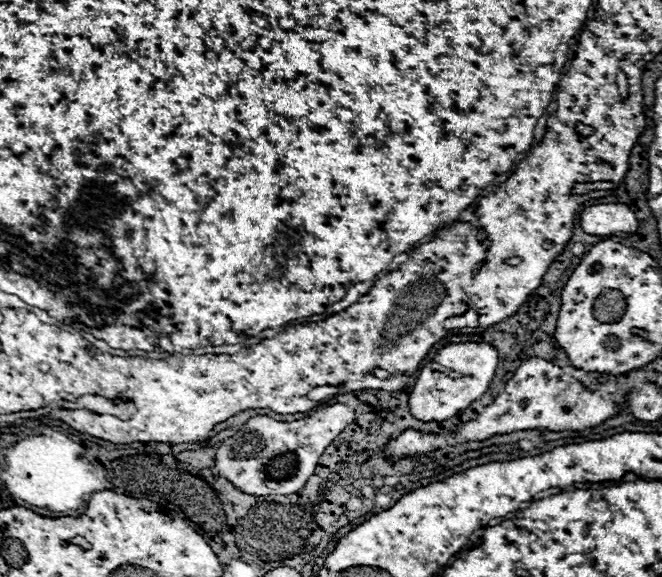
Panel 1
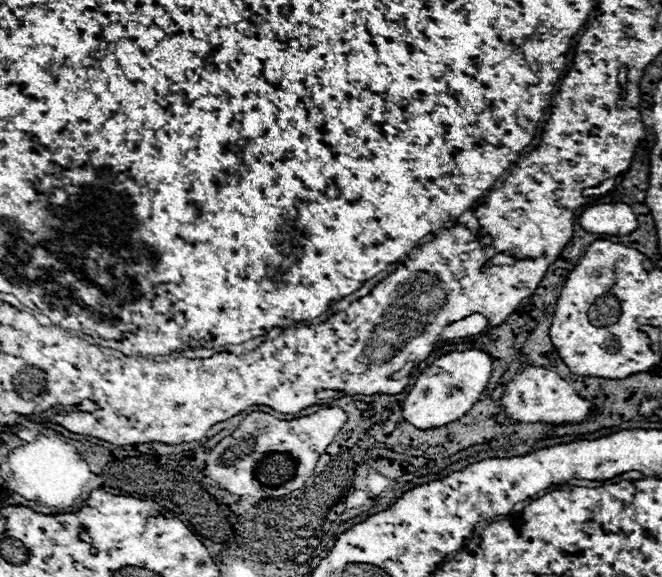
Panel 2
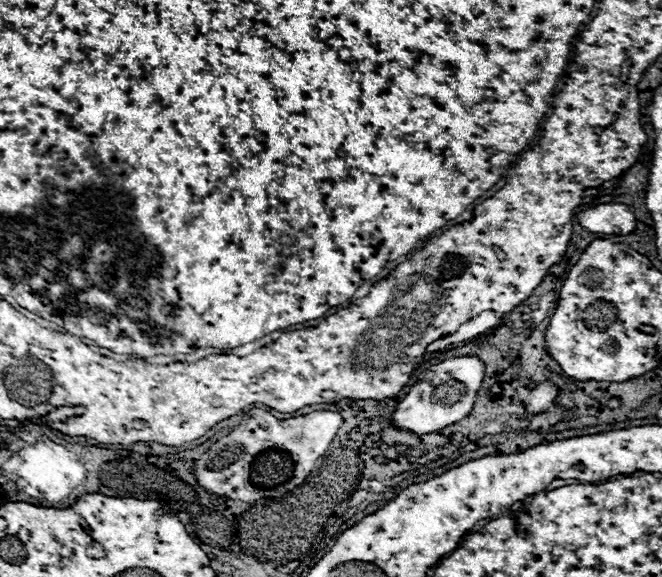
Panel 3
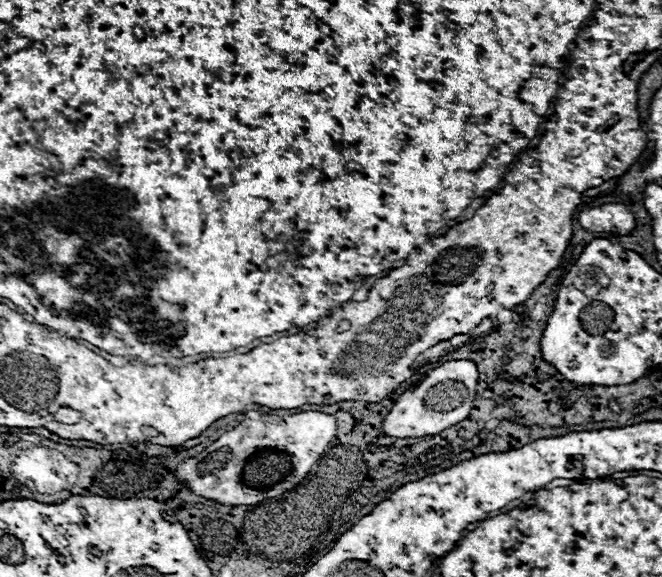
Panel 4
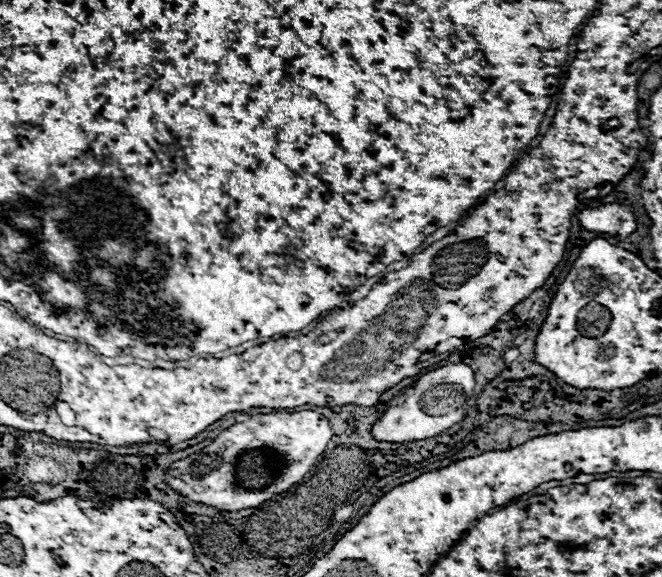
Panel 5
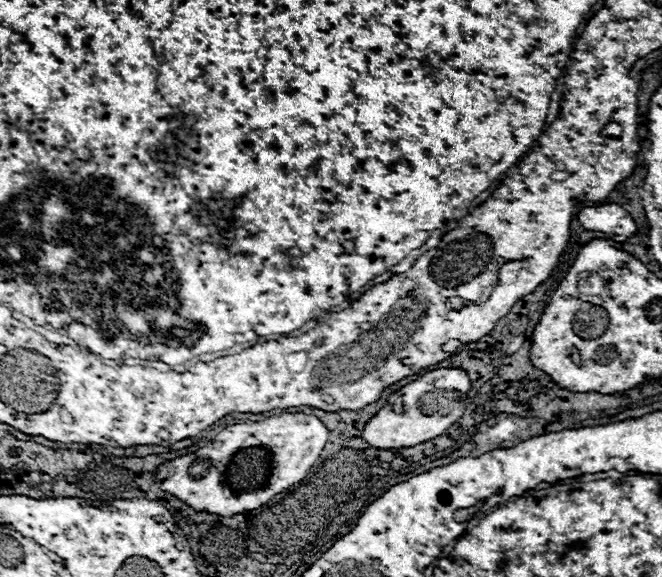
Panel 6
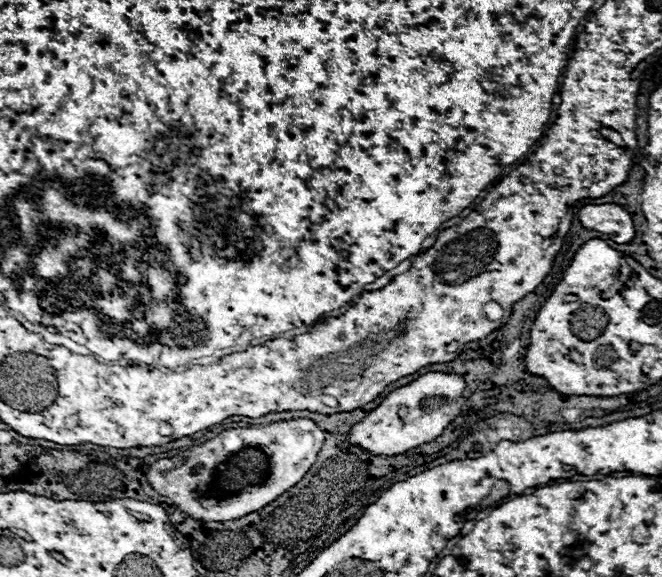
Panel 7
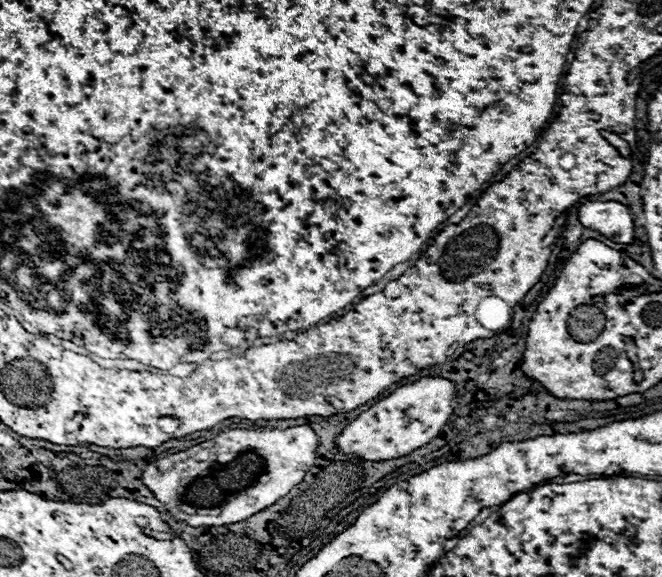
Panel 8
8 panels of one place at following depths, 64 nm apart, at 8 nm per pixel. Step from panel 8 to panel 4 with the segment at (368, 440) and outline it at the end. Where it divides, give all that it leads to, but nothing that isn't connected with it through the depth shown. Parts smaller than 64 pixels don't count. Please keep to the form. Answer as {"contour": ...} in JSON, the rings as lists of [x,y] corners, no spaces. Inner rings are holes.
{"contour":[[[470,360],[444,362],[442,366],[430,370],[420,384],[410,386],[404,394],[400,394],[400,398],[394,402],[392,410],[384,418],[380,434],[390,436],[390,438],[424,438],[424,436],[440,434],[442,430],[468,418],[472,400],[476,396],[476,384],[478,384],[478,370],[476,370],[474,362],[470,362]],[[452,382],[460,382],[464,388],[462,394],[458,390],[460,404],[456,408],[452,408],[452,392],[456,392],[456,390],[452,390]],[[464,392],[466,392],[466,396],[464,396]],[[462,398],[464,398],[464,402],[462,402]]]}

